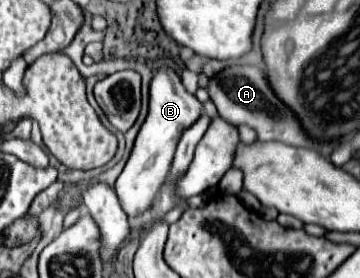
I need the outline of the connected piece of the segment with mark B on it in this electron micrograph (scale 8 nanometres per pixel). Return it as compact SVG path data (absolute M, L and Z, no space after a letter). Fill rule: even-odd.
M159 69L157 75L151 81L151 97L149 97L149 113L145 123L141 125L133 151L121 171L121 175L115 181L115 193L119 197L119 203L129 215L129 219L143 215L147 209L151 209L151 203L155 203L161 185L167 179L167 173L171 169L175 147L187 127L191 127L203 113L203 105L195 95L191 95L179 75L173 69Z

